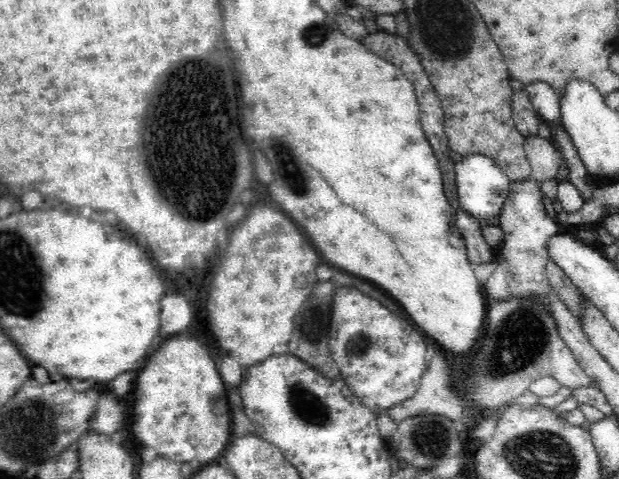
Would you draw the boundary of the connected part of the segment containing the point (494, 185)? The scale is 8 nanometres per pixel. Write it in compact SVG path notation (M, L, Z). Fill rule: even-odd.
M467 155L463 161L457 163L455 167L457 173L457 193L459 193L459 207L467 213L471 213L477 221L479 219L491 219L499 217L503 205L507 203L509 195L509 175L505 169L501 169L491 157L485 155Z

